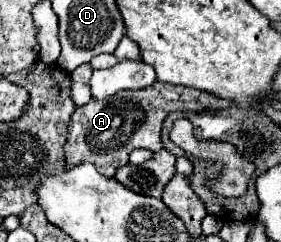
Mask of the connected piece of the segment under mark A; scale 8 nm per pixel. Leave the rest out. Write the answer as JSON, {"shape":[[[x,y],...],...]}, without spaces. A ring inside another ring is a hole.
{"shape":[[[152,83],[146,89],[138,91],[120,91],[104,101],[90,101],[84,107],[78,107],[72,113],[68,135],[64,143],[64,157],[66,165],[74,167],[80,163],[92,163],[104,177],[114,177],[116,169],[128,163],[128,155],[134,149],[150,149],[160,151],[160,131],[162,121],[172,111],[204,111],[204,109],[216,109],[216,107],[232,107],[238,105],[236,101],[226,101],[222,97],[216,97],[212,93],[192,89],[192,87],[180,87],[180,85],[168,85],[168,83]]]}

